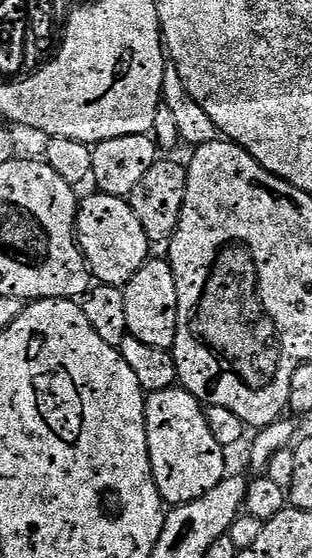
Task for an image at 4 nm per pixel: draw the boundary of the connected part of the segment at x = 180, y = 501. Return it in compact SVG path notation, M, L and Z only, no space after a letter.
M180 387L150 393L145 399L145 426L149 458L157 490L166 506L186 505L207 495L225 480L226 450L211 433L202 402Z

